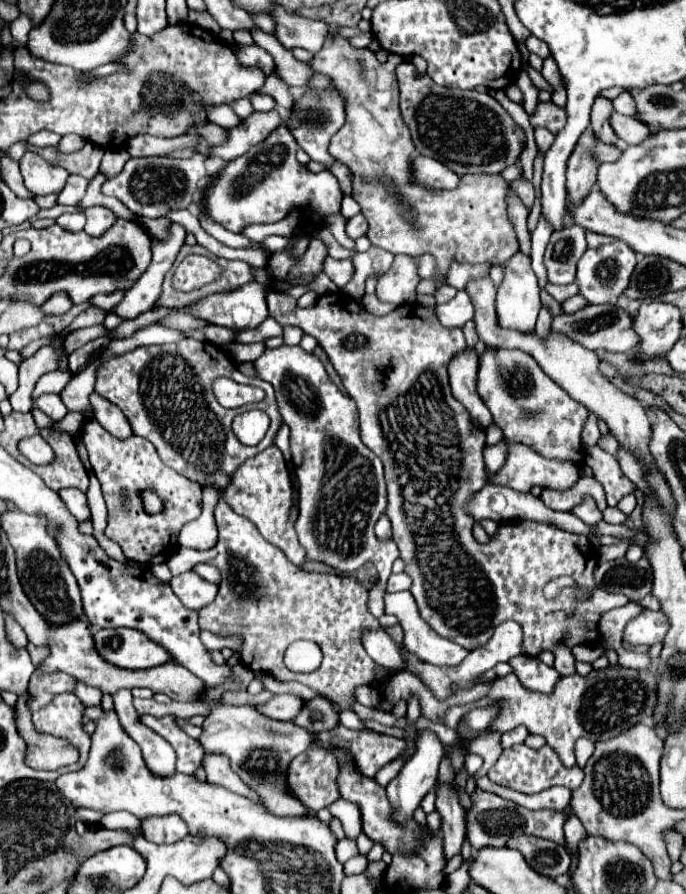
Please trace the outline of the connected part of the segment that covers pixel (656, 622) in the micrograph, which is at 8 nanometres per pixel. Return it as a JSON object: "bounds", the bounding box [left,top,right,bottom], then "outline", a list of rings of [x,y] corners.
{"bounds":[624,610,668,646],"outline":[[[644,610],[636,618],[632,618],[626,628],[624,628],[624,642],[630,646],[640,646],[640,644],[656,644],[662,642],[668,632],[668,618],[664,612],[652,612]]]}

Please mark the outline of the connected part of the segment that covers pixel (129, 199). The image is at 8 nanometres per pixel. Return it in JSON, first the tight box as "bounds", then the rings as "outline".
{"bounds":[102,152,208,218],"outline":[[[200,152],[190,158],[172,158],[172,156],[154,156],[154,158],[130,158],[124,170],[102,184],[104,196],[118,198],[130,212],[142,218],[160,218],[172,208],[190,208],[198,184],[208,178],[204,168],[206,156]]]}

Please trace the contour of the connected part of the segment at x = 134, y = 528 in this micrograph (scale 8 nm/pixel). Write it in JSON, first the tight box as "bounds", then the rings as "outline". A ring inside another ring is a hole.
{"bounds":[80,420,202,564],"outline":[[[86,420],[82,424],[80,434],[88,450],[92,470],[102,484],[104,500],[108,506],[106,528],[120,528],[120,532],[112,534],[112,540],[124,550],[124,556],[128,560],[136,560],[140,564],[166,562],[178,550],[176,538],[182,526],[200,516],[202,508],[200,486],[168,468],[160,460],[156,448],[148,440],[142,440],[140,436],[132,436],[128,440],[116,440],[96,420]],[[144,490],[154,490],[164,500],[166,508],[160,514],[150,516],[144,512],[140,496]]]}

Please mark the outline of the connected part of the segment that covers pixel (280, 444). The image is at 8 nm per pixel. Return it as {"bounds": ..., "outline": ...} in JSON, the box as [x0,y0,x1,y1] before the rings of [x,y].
{"bounds":[274,424,290,462],"outline":[[[282,424],[280,426],[280,430],[278,430],[278,434],[276,434],[276,438],[274,438],[274,446],[284,454],[284,458],[286,458],[286,462],[290,462],[290,448],[288,448],[288,428],[286,428],[286,424]]]}

